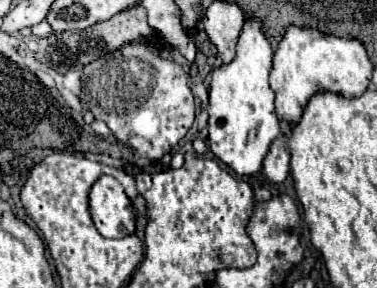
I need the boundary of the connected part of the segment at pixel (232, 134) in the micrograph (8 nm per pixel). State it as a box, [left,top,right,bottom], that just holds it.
[208,19,280,175]

